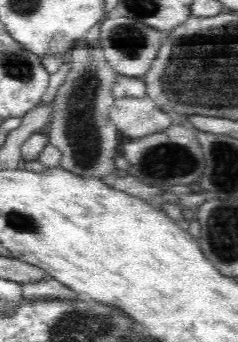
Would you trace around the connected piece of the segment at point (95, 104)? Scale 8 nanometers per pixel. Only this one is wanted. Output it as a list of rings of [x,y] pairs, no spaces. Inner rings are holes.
[[[85,43],[72,45],[68,55],[68,63],[70,69],[54,98],[52,118],[47,126],[46,136],[49,137],[50,144],[62,152],[61,168],[71,172],[72,175],[84,178],[105,178],[107,174],[113,174],[117,170],[113,160],[117,154],[117,146],[120,146],[122,141],[117,140],[117,136],[120,136],[119,131],[115,129],[115,125],[110,120],[110,110],[115,102],[115,98],[112,96],[112,86],[118,73],[107,62],[101,44],[94,47],[87,47]]]

